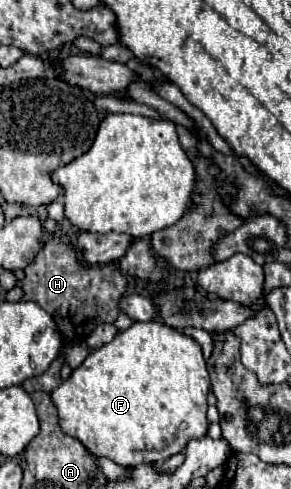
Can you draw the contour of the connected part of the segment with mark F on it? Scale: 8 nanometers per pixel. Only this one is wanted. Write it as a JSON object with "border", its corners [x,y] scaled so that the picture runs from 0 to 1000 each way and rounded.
{"border":[[[460,658],[385,699],[316,716],[282,748],[186,793],[172,810],[199,834],[206,875],[220,888],[268,896],[330,933],[378,937],[426,957],[467,957],[481,949],[564,945],[625,924],[639,904],[694,896],[694,888],[715,883],[715,789],[722,773],[708,761],[708,736],[694,712],[660,691],[557,658]]]}

